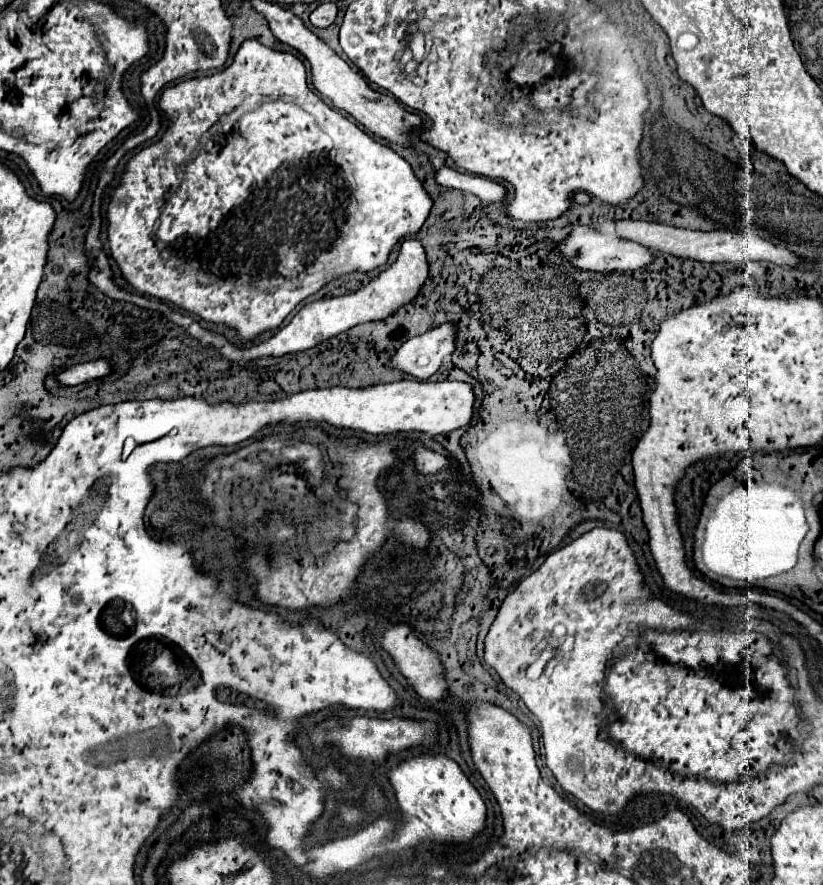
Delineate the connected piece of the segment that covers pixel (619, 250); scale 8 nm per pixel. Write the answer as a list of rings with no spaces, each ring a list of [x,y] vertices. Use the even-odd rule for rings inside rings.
[[[578,225],[578,227],[574,227],[572,235],[560,243],[558,253],[562,257],[568,257],[568,261],[578,265],[580,269],[598,271],[598,273],[640,269],[640,267],[650,265],[656,259],[656,253],[650,251],[648,247],[644,247],[644,245],[640,245],[636,241],[624,239],[620,235],[614,235],[614,233],[602,233],[594,225]]]

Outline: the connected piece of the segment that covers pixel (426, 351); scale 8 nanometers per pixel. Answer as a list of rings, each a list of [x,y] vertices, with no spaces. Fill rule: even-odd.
[[[444,323],[426,331],[426,335],[418,335],[408,339],[390,359],[388,367],[408,373],[420,381],[430,379],[442,361],[452,355],[454,349],[456,327],[452,323]]]

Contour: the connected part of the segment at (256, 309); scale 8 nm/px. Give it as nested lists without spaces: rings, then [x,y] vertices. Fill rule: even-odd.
[[[254,39],[240,45],[232,65],[222,73],[186,79],[164,89],[160,95],[160,111],[167,118],[160,141],[130,159],[122,185],[112,195],[114,201],[108,207],[110,255],[118,263],[124,279],[128,279],[136,291],[180,305],[208,323],[236,327],[242,343],[248,343],[262,331],[276,329],[298,303],[334,277],[352,271],[368,273],[382,267],[388,261],[392,247],[404,235],[418,233],[432,209],[432,199],[412,173],[412,167],[390,147],[374,141],[352,119],[328,107],[308,87],[306,67],[300,59],[292,53],[268,49]],[[324,133],[334,141],[330,161],[342,169],[344,191],[340,195],[344,201],[340,201],[340,197],[334,197],[338,201],[330,201],[328,193],[324,193],[324,167],[328,167],[328,157],[324,157],[324,153],[328,153],[328,145],[332,145]],[[180,167],[184,167],[180,191],[166,197],[172,187],[178,185]],[[158,217],[160,227],[156,237],[160,237],[164,245],[170,245],[170,253],[158,249],[152,235]],[[216,225],[222,225],[220,237],[236,235],[236,239],[222,239],[218,247],[208,249],[204,237],[208,237]]]

